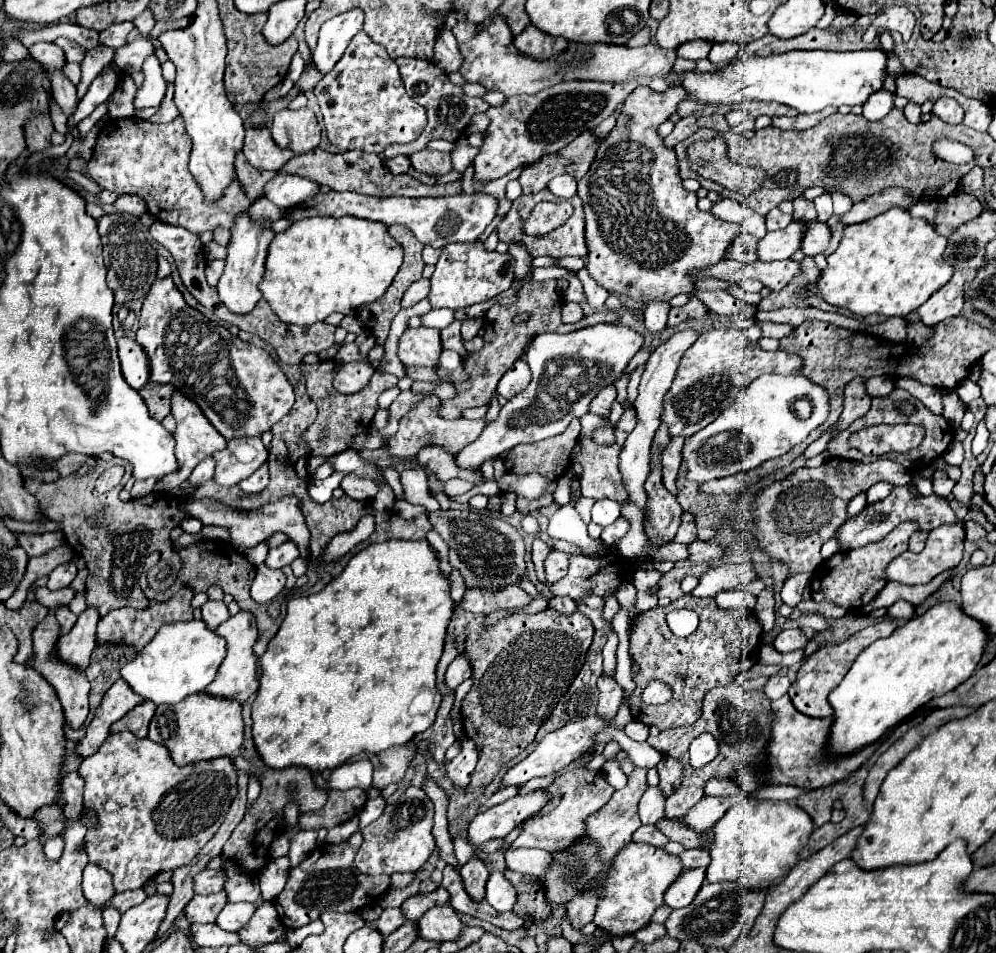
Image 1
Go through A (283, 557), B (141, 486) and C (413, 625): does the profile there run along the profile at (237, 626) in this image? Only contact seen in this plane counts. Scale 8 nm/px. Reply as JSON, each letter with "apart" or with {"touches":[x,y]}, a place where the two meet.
{"A":"apart","B":"apart","C":{"touches":[258,675]}}

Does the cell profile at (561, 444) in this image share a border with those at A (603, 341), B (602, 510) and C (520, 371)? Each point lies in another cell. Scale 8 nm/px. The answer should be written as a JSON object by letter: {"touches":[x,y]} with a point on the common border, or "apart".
{"A":{"touches":[543,438]},"B":"apart","C":"apart"}

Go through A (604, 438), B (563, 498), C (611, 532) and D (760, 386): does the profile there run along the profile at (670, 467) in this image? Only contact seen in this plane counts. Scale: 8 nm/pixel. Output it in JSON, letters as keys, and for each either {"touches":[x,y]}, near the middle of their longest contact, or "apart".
{"A":"apart","B":"apart","C":"apart","D":{"touches":[680,450]}}

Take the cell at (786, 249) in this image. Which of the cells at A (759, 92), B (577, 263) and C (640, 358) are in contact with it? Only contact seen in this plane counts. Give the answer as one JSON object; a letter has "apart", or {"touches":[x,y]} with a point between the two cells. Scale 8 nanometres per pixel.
{"A":"apart","B":"apart","C":"apart"}

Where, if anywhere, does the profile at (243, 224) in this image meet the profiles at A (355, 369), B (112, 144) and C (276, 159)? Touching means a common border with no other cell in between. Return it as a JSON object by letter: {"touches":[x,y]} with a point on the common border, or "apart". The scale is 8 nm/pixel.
{"A":"apart","B":{"touches":[236,217]},"C":"apart"}

